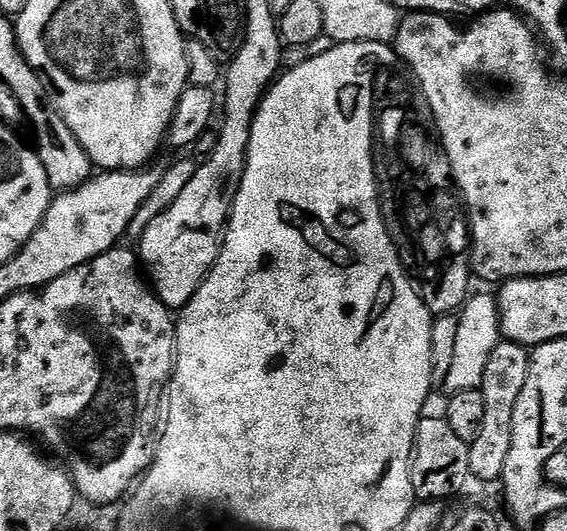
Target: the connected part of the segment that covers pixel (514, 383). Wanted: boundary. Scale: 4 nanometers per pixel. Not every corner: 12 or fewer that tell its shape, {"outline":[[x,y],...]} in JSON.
{"outline":[[501,340],[479,388],[486,403],[468,472],[503,478],[531,352]]}

